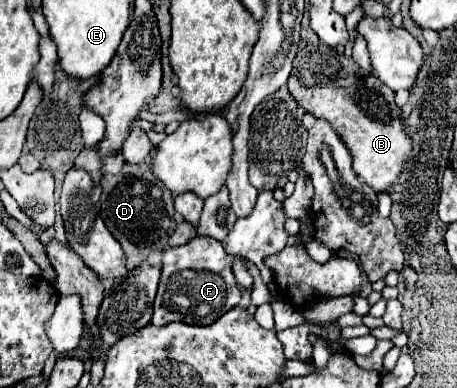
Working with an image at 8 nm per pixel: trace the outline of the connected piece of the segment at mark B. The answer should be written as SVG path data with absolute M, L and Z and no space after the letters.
M318 43L296 53L288 91L306 113L328 121L342 137L352 153L352 169L366 185L376 193L390 189L410 157L412 139L404 133L400 109L394 101L394 91L388 85L380 83L374 73L364 75L352 57Z

